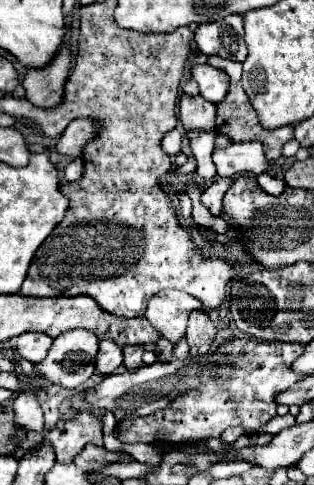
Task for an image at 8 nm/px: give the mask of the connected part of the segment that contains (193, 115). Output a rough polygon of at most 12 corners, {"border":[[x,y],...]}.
{"border":[[201,96],[179,100],[185,132],[215,132],[217,108]]}

